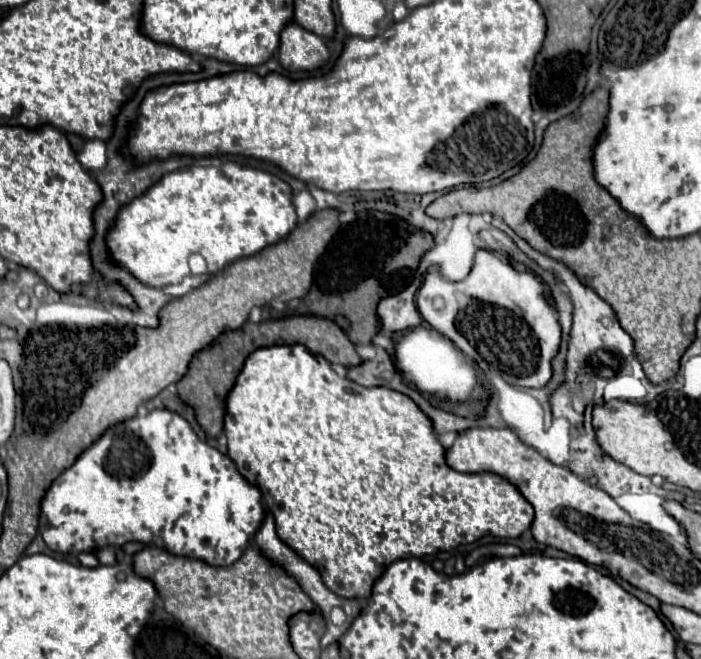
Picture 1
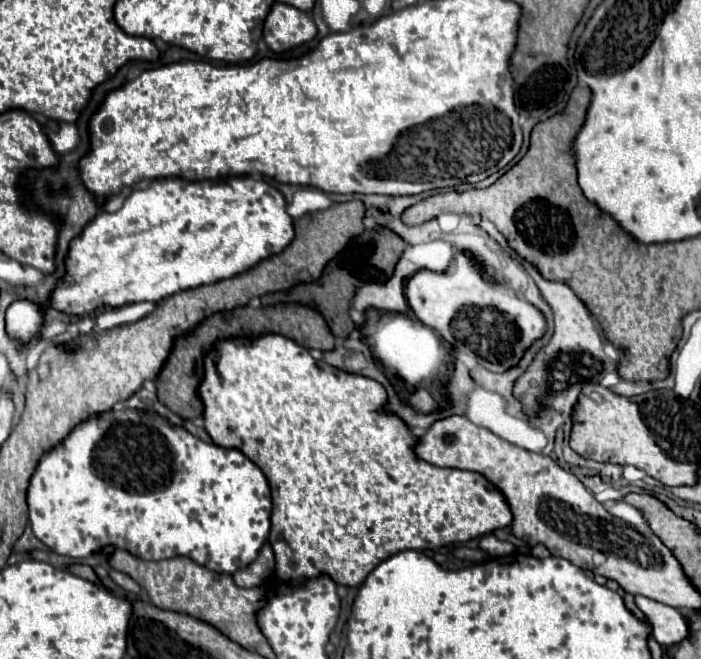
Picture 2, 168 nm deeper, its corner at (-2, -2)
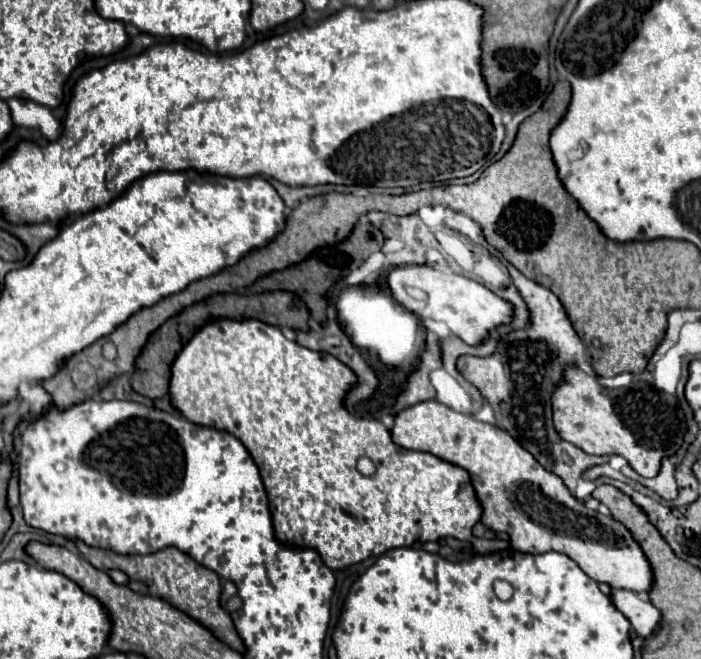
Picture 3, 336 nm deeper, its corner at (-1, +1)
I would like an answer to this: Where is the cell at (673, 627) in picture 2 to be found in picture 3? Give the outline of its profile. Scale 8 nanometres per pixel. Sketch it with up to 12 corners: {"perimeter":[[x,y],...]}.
{"perimeter":[[614,589],[612,603],[646,639],[662,615],[648,597]]}

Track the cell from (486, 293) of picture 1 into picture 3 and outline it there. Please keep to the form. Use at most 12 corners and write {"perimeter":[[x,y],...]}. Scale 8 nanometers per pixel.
{"perimeter":[[428,265],[386,277],[398,303],[478,347],[514,307],[488,287]]}

